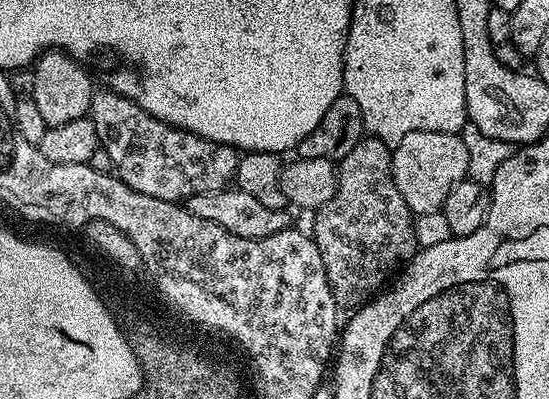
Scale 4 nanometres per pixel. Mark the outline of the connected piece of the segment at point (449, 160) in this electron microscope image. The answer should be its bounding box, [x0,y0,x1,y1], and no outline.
[390,132,468,214]

